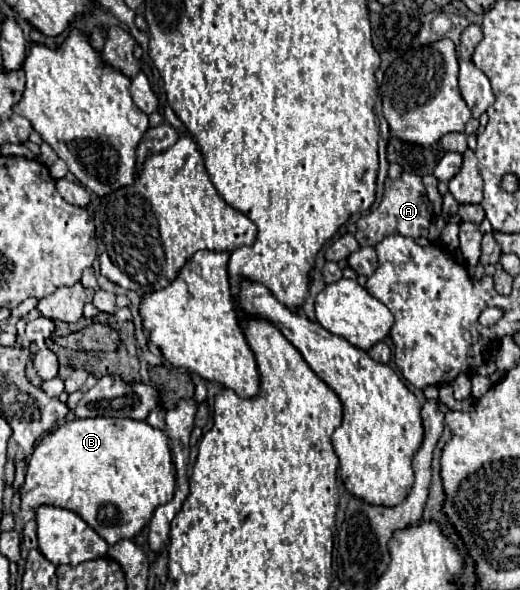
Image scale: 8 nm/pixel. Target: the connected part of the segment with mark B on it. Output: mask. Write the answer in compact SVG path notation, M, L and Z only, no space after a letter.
M94 417L74 419L54 431L50 431L34 449L28 459L26 479L20 487L22 509L38 509L42 505L54 505L78 513L108 545L120 539L132 539L150 521L152 511L160 503L172 499L176 487L174 463L170 455L170 443L164 431L150 427L144 421Z

